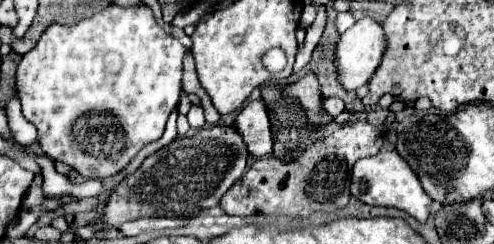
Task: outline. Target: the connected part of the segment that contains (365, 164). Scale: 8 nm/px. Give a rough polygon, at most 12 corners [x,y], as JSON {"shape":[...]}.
{"shape":[[397,151],[359,159],[351,195],[421,223],[431,199]]}

